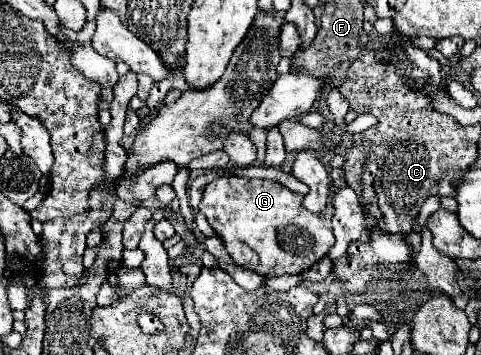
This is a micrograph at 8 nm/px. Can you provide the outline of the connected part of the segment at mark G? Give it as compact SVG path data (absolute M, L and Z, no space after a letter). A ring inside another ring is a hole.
M217 177L205 187L199 211L223 239L227 253L237 265L263 277L299 275L323 259L335 243L331 231L331 203L327 203L329 207L323 215L311 215L301 199L303 195L289 191L277 181ZM237 243L245 243L247 247L237 247Z

